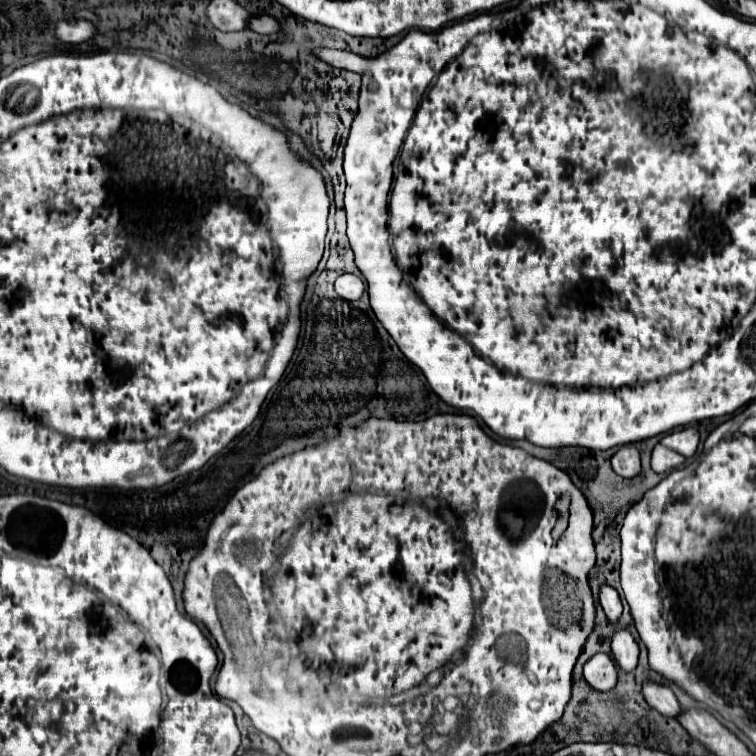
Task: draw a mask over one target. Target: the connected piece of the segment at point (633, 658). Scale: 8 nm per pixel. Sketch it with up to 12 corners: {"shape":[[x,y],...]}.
{"shape":[[617,631],[611,641],[613,657],[623,671],[639,661],[637,641],[629,631]]}

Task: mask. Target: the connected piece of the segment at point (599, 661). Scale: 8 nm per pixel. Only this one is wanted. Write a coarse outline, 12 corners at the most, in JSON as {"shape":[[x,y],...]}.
{"shape":[[607,653],[583,667],[585,681],[597,691],[611,691],[617,669]]}

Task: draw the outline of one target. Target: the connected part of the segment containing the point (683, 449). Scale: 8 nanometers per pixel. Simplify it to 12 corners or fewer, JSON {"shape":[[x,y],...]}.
{"shape":[[693,427],[671,431],[661,439],[669,449],[691,457],[699,445]]}

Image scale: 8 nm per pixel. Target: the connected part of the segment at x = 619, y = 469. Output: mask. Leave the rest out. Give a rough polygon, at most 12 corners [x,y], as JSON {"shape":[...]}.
{"shape":[[625,445],[611,457],[621,477],[641,473],[639,451]]}

